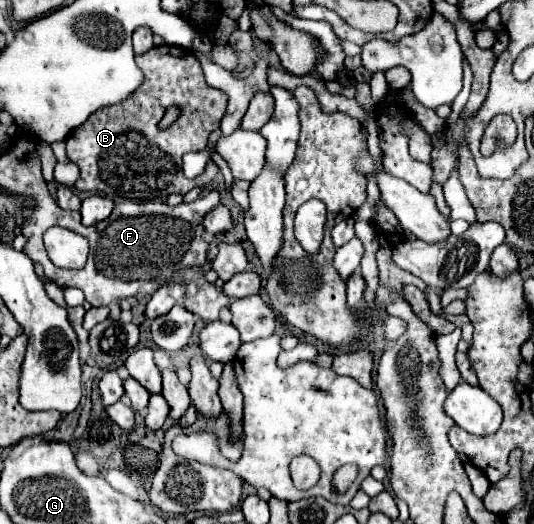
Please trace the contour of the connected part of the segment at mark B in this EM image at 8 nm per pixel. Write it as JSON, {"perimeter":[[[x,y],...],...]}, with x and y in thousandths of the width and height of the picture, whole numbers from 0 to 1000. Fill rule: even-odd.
{"perimeter":[[[290,88],[279,99],[253,107],[253,118],[272,145],[264,168],[257,168],[242,191],[174,214],[174,221],[125,263],[125,298],[152,324],[140,359],[197,366],[200,374],[227,374],[257,385],[313,382],[313,374],[343,374],[365,355],[384,359],[406,340],[406,313],[391,309],[391,340],[376,336],[350,344],[339,324],[339,298],[388,282],[391,256],[410,244],[421,218],[425,183],[414,172],[388,164],[373,115],[358,95]],[[316,202],[335,206],[335,225],[316,244],[301,248],[298,229]]]}

